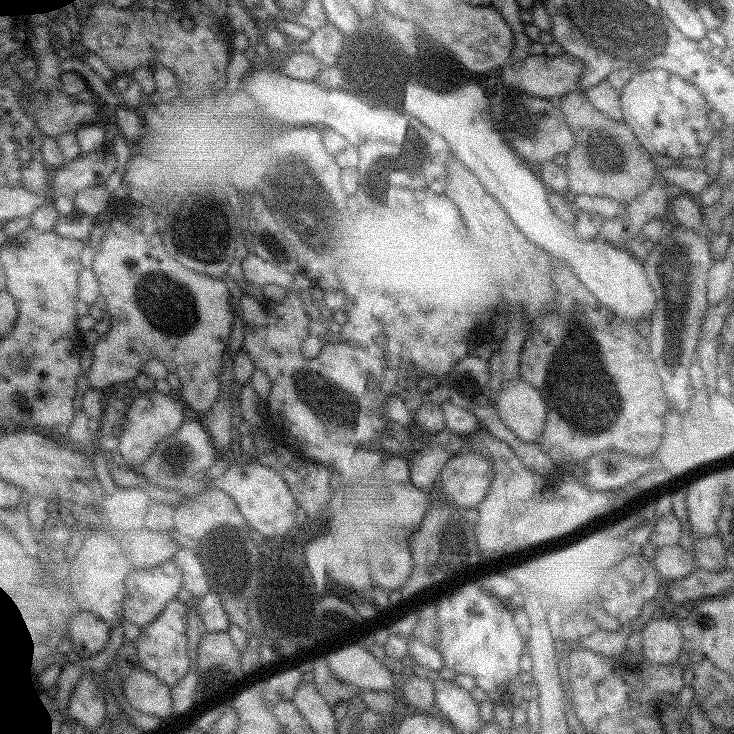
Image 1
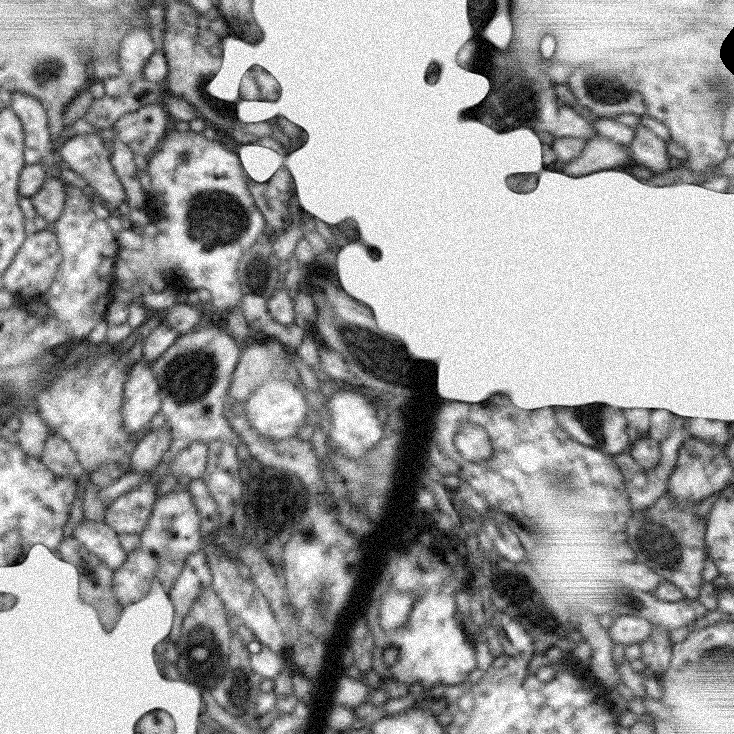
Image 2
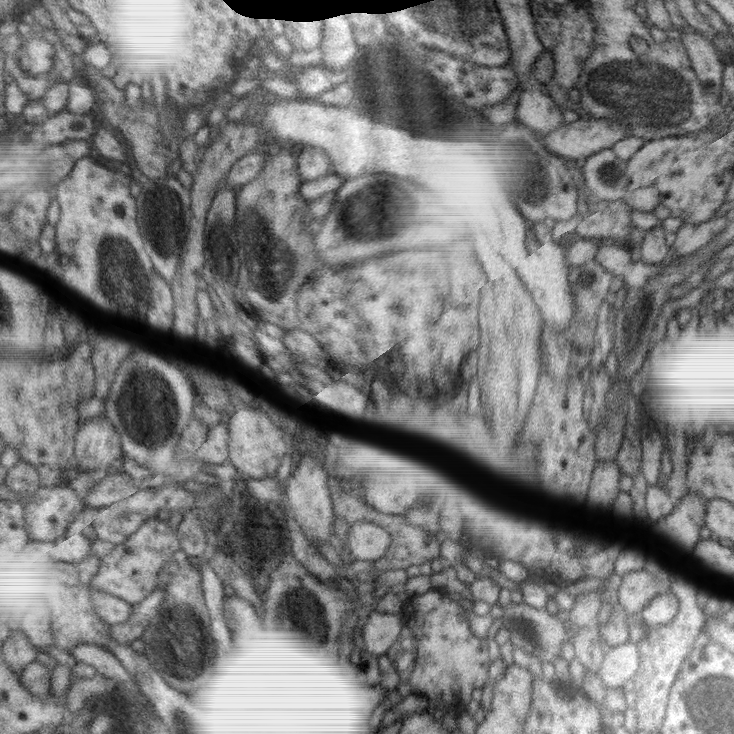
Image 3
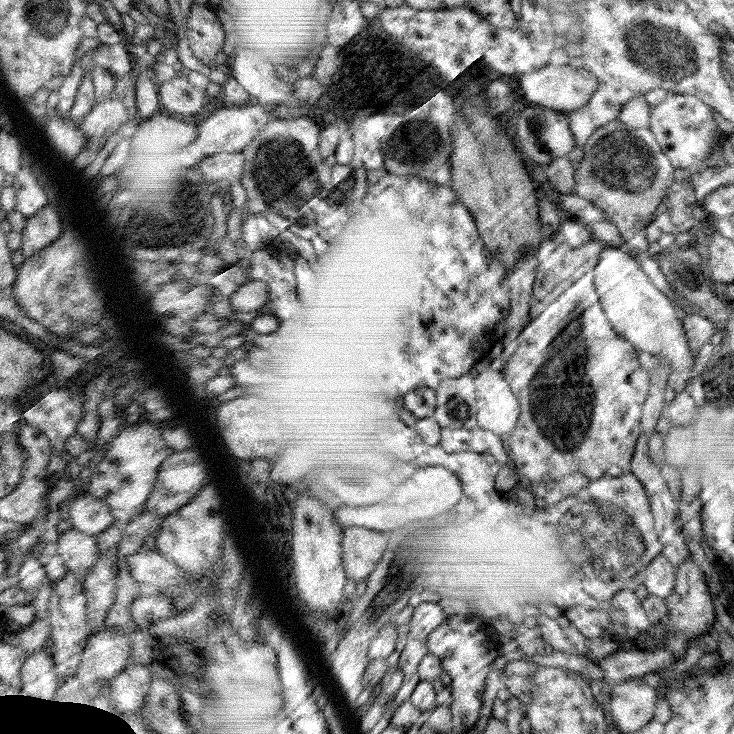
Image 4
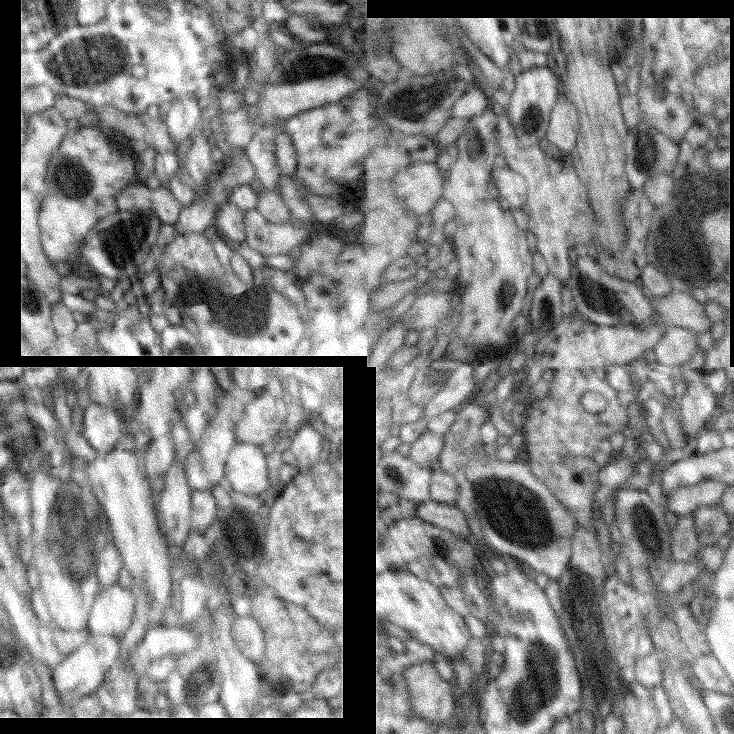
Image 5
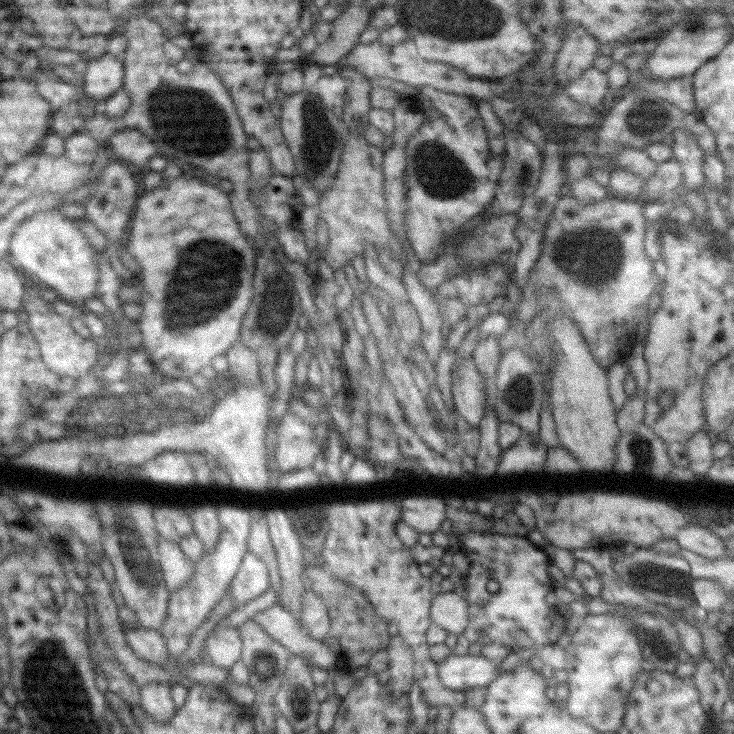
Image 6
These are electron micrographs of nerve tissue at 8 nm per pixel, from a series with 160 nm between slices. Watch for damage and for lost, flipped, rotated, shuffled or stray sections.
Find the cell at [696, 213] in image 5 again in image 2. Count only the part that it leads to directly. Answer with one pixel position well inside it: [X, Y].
[666, 539]

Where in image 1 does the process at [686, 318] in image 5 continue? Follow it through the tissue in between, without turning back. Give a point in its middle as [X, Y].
[672, 563]

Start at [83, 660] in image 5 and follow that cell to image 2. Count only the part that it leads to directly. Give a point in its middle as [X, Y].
[175, 531]

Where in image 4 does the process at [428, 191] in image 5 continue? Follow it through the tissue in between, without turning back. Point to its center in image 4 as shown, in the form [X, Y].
[363, 549]

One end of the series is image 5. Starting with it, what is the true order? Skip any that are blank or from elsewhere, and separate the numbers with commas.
5, 6, 2, 3, 1, 4

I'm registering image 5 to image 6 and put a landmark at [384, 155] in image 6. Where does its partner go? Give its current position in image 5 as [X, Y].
[716, 567]

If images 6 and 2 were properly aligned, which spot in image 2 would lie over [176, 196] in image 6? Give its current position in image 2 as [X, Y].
[202, 155]

